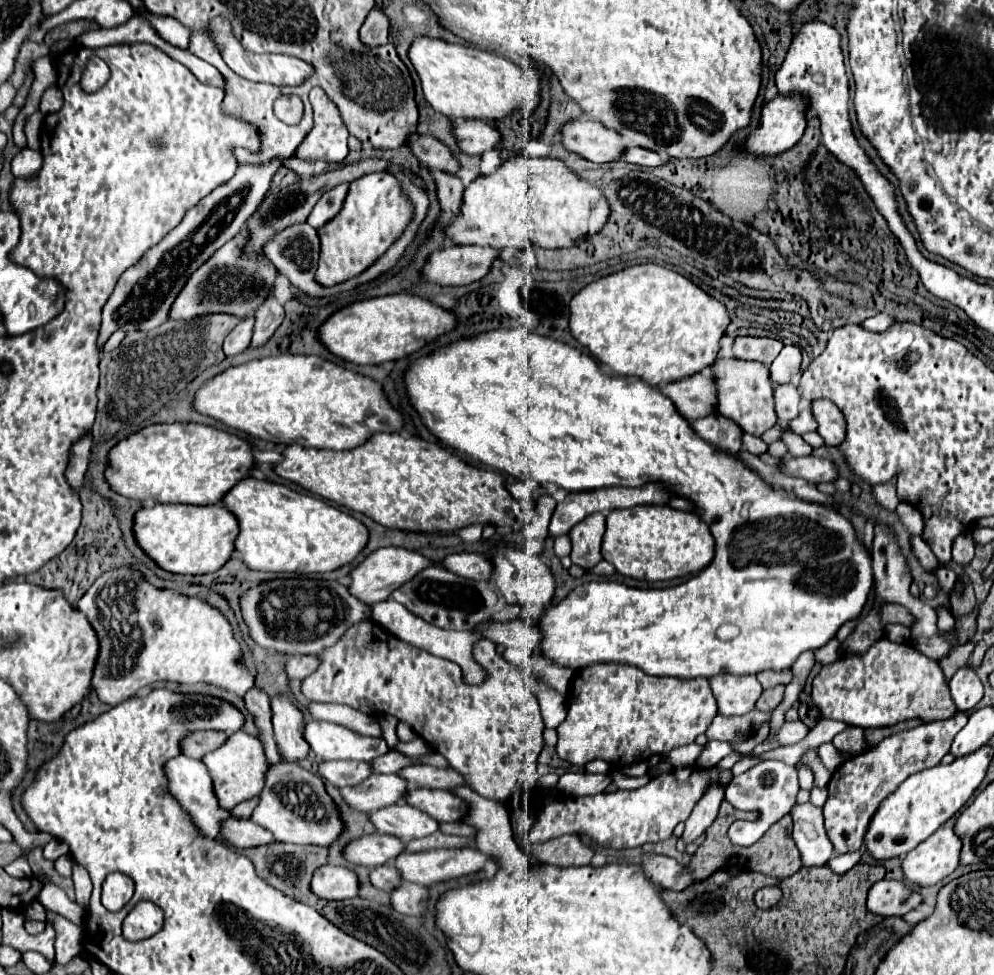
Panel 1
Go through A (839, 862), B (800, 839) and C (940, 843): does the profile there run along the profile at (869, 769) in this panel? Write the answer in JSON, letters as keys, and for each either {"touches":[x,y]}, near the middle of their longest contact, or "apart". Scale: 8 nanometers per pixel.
{"A":{"touches":[845,853]},"B":{"touches":[826,832]},"C":"apart"}

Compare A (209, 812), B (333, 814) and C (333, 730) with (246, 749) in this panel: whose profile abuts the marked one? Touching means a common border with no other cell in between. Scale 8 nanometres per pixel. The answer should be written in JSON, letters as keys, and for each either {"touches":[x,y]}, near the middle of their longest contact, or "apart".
{"A":{"touches":[213,786]},"B":{"touches":[265,779]},"C":"apart"}

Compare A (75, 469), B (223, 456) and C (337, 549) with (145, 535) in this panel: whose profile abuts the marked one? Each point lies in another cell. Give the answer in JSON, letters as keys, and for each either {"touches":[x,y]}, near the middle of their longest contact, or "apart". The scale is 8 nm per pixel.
{"A":"apart","B":{"touches":[183,503]},"C":{"touches":[238,523]}}

